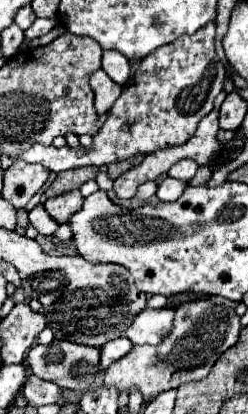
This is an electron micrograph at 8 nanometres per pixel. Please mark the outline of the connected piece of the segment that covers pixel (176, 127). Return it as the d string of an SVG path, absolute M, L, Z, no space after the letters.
M210 23L194 35L182 35L176 41L158 47L150 57L144 57L132 83L122 89L122 95L108 111L104 127L92 135L90 147L80 145L78 149L72 149L64 145L56 149L54 145L32 145L22 153L22 159L60 173L84 165L102 167L138 153L148 155L172 145L184 145L194 135L200 119L212 111L214 99L224 85L224 67L214 51L214 29L216 23Z

